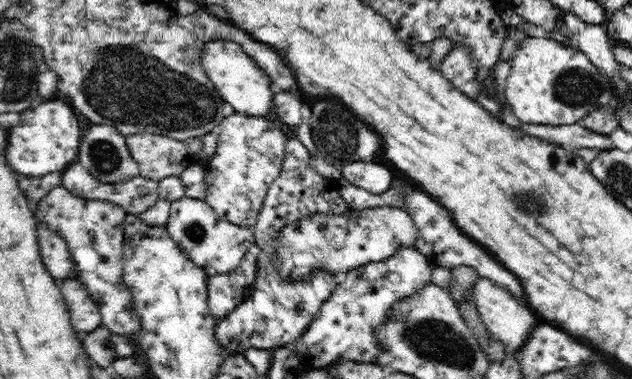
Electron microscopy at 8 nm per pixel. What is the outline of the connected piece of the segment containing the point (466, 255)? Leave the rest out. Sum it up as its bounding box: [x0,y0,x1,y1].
[402,188,526,303]

